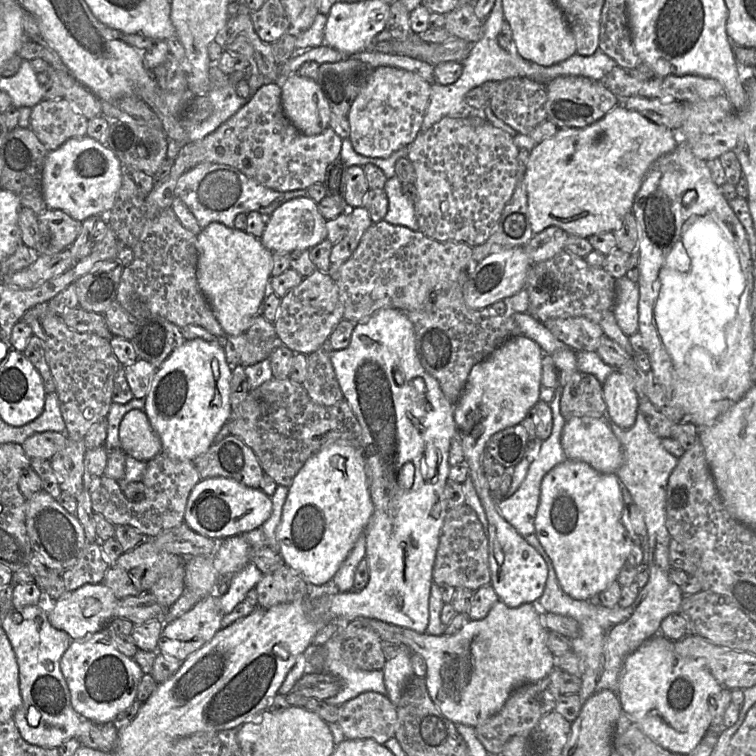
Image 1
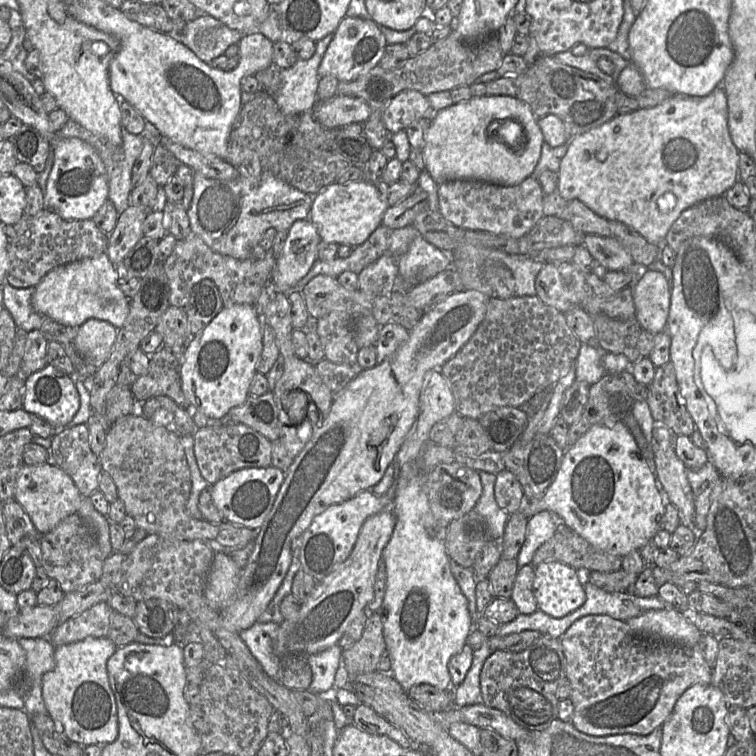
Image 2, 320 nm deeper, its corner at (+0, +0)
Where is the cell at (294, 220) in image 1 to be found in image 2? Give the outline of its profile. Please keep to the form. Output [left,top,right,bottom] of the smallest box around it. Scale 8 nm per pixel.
[308,179,389,247]

